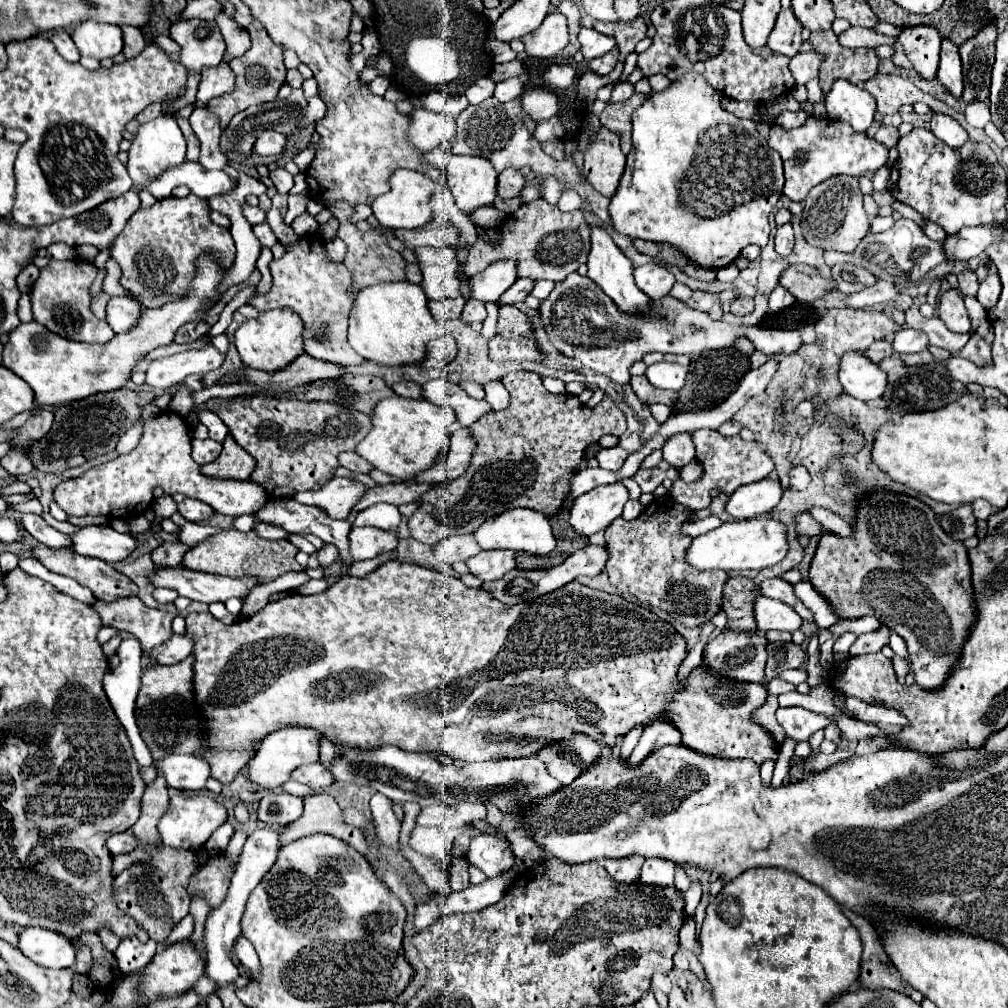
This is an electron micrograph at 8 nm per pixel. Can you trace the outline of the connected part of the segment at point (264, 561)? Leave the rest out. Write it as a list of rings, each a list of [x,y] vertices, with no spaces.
[[[227,530],[227,532],[217,532],[215,536],[209,536],[207,540],[193,546],[183,556],[183,566],[197,572],[221,574],[221,576],[231,576],[231,578],[241,578],[249,574],[249,576],[257,576],[261,582],[271,582],[285,572],[303,570],[303,566],[297,564],[295,554],[297,554],[297,548],[289,540],[269,542],[269,540],[259,538],[253,530],[249,534],[243,534],[239,530]]]

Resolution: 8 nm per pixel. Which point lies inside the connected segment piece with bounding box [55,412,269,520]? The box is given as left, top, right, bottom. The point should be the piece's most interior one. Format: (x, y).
(123, 488)

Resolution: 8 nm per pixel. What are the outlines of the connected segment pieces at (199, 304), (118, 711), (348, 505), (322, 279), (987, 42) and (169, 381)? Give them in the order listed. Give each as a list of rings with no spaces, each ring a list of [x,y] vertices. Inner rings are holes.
[[[203,254],[197,262],[197,274],[191,282],[191,292],[187,298],[165,304],[155,310],[145,310],[137,328],[125,334],[117,334],[107,344],[87,344],[73,342],[49,332],[37,322],[19,324],[11,334],[3,350],[3,366],[21,376],[35,392],[35,402],[39,406],[55,406],[71,400],[81,400],[91,394],[111,392],[125,386],[131,376],[131,370],[139,360],[143,360],[151,350],[171,344],[177,328],[191,320],[205,320],[201,308],[207,306],[209,298],[215,294],[217,284],[225,276],[225,268]]]
[[[123,638],[121,646],[117,648],[117,656],[121,658],[121,664],[117,668],[111,668],[109,674],[103,676],[103,688],[105,688],[105,694],[109,698],[109,704],[115,712],[115,716],[119,718],[119,722],[123,724],[125,732],[127,732],[127,738],[131,742],[131,748],[133,748],[133,756],[139,764],[139,770],[143,772],[145,768],[149,768],[153,764],[153,758],[149,756],[149,748],[145,746],[145,742],[141,740],[141,734],[139,734],[139,728],[137,728],[137,722],[135,722],[135,698],[137,698],[137,692],[139,692],[139,678],[141,678],[141,644],[137,638]]]
[[[333,478],[317,492],[299,492],[295,500],[299,504],[317,506],[323,512],[327,512],[335,520],[345,520],[353,508],[353,504],[363,496],[367,486],[361,482],[345,480],[345,478]]]
[[[303,236],[299,244],[287,246],[283,258],[271,260],[269,270],[273,276],[273,288],[265,296],[255,296],[251,300],[251,306],[261,312],[275,308],[291,308],[295,314],[299,314],[305,324],[305,352],[313,358],[343,366],[357,366],[365,362],[347,342],[347,320],[359,290],[351,290],[353,274],[343,264],[329,262],[325,258],[323,242],[319,236]]]
[[[997,20],[987,24],[977,36],[965,40],[959,46],[961,62],[963,62],[963,80],[965,90],[961,100],[963,102],[987,102],[989,100],[989,84],[991,84],[991,68],[995,60],[995,38],[997,38]]]
[[[207,344],[201,350],[185,350],[167,358],[153,360],[147,370],[147,384],[159,390],[167,390],[169,386],[183,382],[185,376],[195,372],[211,372],[219,368],[225,360],[213,344]]]

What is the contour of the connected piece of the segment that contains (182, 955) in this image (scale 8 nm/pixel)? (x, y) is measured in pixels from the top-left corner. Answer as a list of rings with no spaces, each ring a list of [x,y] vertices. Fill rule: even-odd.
[[[187,940],[175,942],[175,944],[167,946],[165,952],[155,954],[155,958],[145,966],[145,970],[141,974],[139,990],[149,998],[149,1002],[153,1002],[159,996],[179,996],[193,988],[197,978],[201,978],[205,974],[203,970],[205,970],[205,958],[199,952],[199,948],[195,944],[189,944]]]

